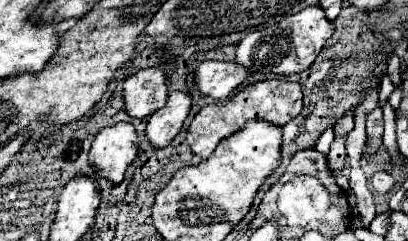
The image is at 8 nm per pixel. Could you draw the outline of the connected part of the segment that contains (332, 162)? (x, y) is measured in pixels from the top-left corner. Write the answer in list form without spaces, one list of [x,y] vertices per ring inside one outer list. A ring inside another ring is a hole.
[[[339,137],[339,139],[335,139],[331,143],[331,151],[327,155],[327,167],[329,167],[333,177],[337,173],[341,173],[341,169],[345,165],[345,157],[347,157],[347,153],[345,153],[345,137]]]

